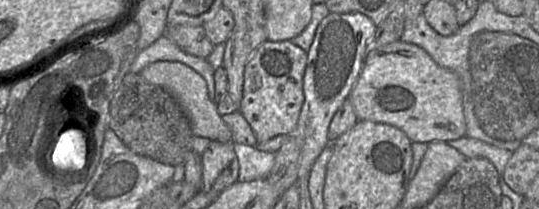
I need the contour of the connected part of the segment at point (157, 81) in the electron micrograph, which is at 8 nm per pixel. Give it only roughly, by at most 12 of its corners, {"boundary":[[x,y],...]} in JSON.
{"boundary":[[179,61],[140,74],[173,95],[194,136],[232,142],[205,79]]}

